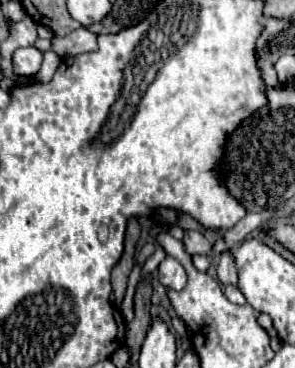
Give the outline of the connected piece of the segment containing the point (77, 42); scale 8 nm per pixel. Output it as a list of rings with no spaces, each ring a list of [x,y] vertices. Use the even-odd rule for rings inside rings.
[[[85,27],[69,33],[69,35],[63,37],[63,39],[59,39],[59,37],[53,39],[53,51],[55,51],[59,57],[77,55],[77,53],[95,51],[95,49],[97,49],[97,35],[93,35],[93,33],[91,33],[89,29],[85,29]]]

